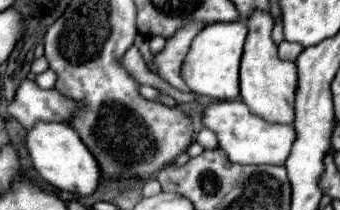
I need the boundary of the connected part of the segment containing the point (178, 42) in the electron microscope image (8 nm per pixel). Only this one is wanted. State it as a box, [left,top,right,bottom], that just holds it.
[151,22,203,92]

